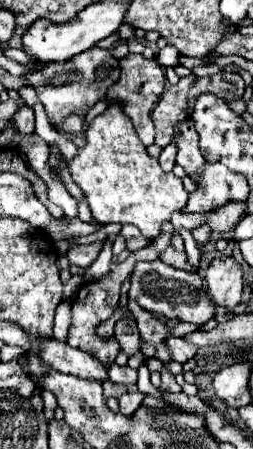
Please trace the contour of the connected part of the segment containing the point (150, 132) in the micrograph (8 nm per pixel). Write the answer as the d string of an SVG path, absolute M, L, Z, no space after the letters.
M125 55L123 59L119 59L119 69L121 69L121 77L119 81L109 89L109 95L115 99L123 99L117 101L123 105L123 111L131 117L133 127L139 135L139 139L143 141L143 145L151 145L155 141L155 129L153 129L153 121L151 121L151 111L157 105L163 89L165 89L165 71L153 61L153 59L145 59L143 55Z

